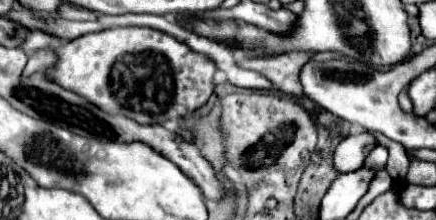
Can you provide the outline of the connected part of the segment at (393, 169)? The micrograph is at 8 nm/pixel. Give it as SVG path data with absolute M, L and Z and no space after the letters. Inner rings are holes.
M375 131L373 137L377 139L377 143L385 145L389 151L389 161L387 161L387 173L393 177L393 181L399 179L399 183L405 183L405 175L407 175L407 167L409 167L409 157L405 153L405 149L401 147L401 143L387 139L383 133Z

